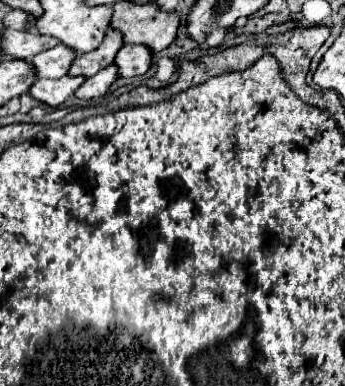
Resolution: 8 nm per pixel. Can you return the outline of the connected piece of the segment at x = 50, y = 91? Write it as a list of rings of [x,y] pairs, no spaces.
[[[62,76],[62,78],[56,78],[56,80],[36,80],[32,86],[30,86],[30,96],[40,102],[40,104],[46,104],[46,106],[60,106],[66,98],[70,98],[78,86],[84,82],[86,78],[82,76],[76,76],[76,78],[70,78],[70,76]]]

